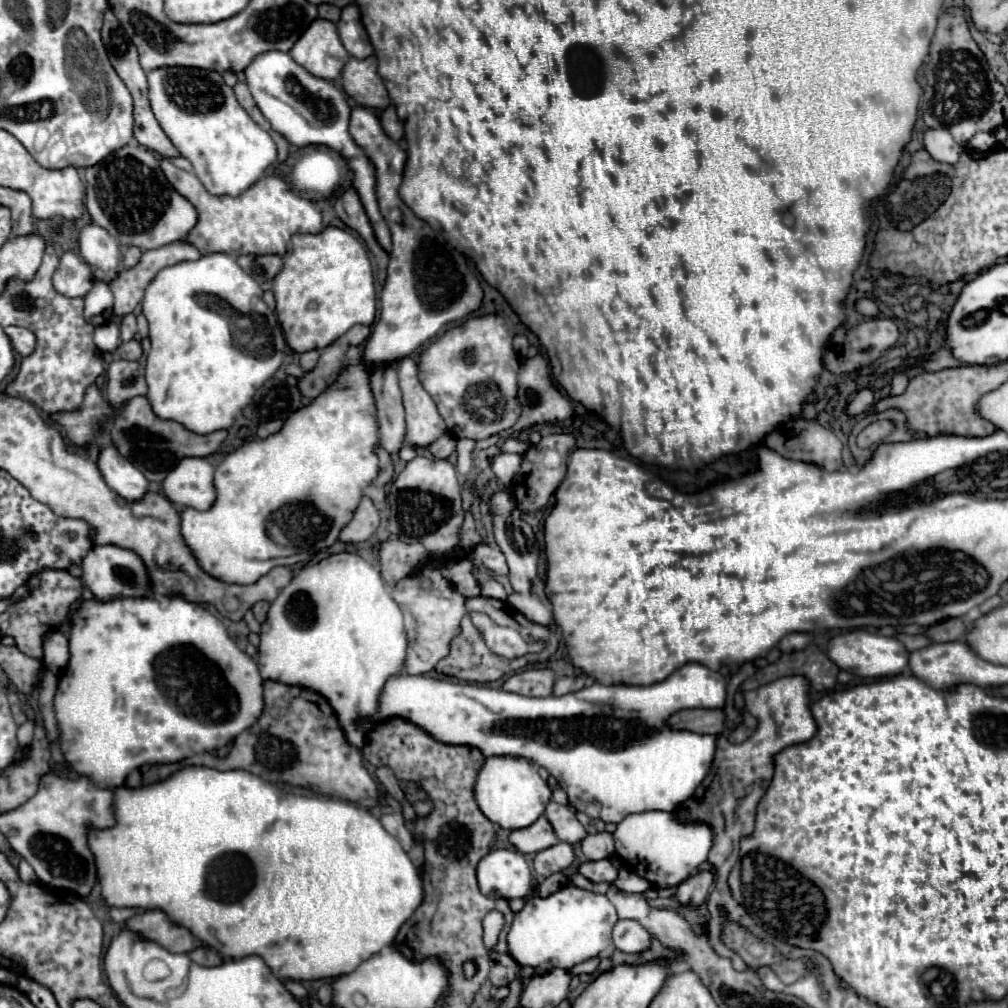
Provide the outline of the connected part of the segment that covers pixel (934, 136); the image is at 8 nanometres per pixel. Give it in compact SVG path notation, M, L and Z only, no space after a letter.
M942 128L942 130L928 130L924 134L924 146L928 150L928 154L938 160L938 162L946 162L946 164L956 164L960 160L960 154L966 150L964 146L960 146L952 134Z

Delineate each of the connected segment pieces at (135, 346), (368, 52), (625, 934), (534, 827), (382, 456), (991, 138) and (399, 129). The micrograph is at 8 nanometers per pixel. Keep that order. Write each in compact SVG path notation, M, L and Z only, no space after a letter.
M128 340L122 346L118 346L114 356L116 358L126 358L126 360L138 360L142 356L142 346L140 346L138 340Z
M348 4L346 8L342 8L342 16L338 22L338 34L350 56L362 60L374 54L374 48L370 44L370 38L360 18L360 8L356 4Z
M618 920L612 930L612 942L622 952L642 952L650 946L650 934L636 920Z
M540 816L534 824L526 826L526 828L518 828L512 830L508 836L508 842L518 850L518 852L540 852L544 848L550 848L552 844L556 844L556 834L552 832L552 826L548 824L546 816Z
M376 446L376 456L378 456L378 460L380 460L380 472L378 472L378 476L374 478L374 486L384 486L384 484L388 484L390 480L392 480L392 476L394 476L394 466L392 466L392 460L390 460L390 454L382 448L382 446Z
M980 132L980 136L974 136L968 146L970 146L972 150L984 152L984 150L990 150L992 146L998 146L998 144L1000 144L1000 142L996 140L994 134L990 134L990 132Z
M388 106L388 108L382 112L380 122L382 122L382 128L386 130L386 134L388 134L392 140L398 142L398 140L404 136L404 126L402 126L402 122L400 122L398 116L396 116L396 108L394 108L394 106Z

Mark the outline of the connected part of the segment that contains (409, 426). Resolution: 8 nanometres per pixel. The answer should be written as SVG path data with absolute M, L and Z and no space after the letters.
M412 358L400 360L400 390L406 410L406 442L412 446L428 446L446 434L446 424L436 404L418 380L418 366Z

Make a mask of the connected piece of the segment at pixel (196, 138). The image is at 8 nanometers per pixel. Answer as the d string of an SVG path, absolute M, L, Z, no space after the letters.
M168 66L168 68L156 68L146 72L148 78L148 100L150 108L164 130L164 134L172 140L180 156L190 160L194 174L204 184L204 188L212 194L230 194L238 196L244 192L244 188L250 188L262 172L276 162L276 144L264 132L238 104L234 90L226 86L220 72L214 70L202 70L202 68L180 68L180 66Z

